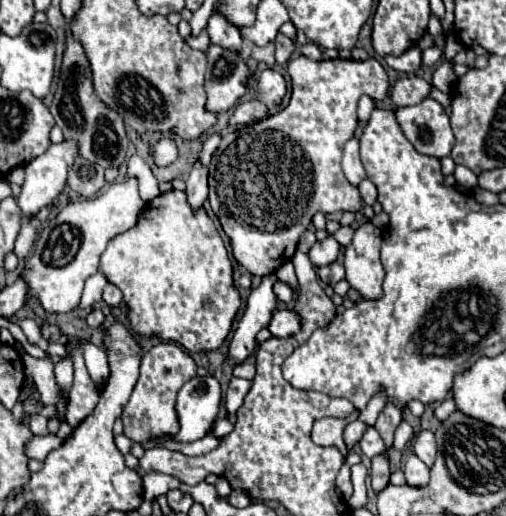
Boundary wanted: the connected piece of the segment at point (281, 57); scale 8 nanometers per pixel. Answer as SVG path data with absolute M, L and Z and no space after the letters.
M278 34L276 36L276 62L280 66L290 60L290 56L294 54L294 50L296 50L296 44L294 44L292 38L288 38L284 34Z

